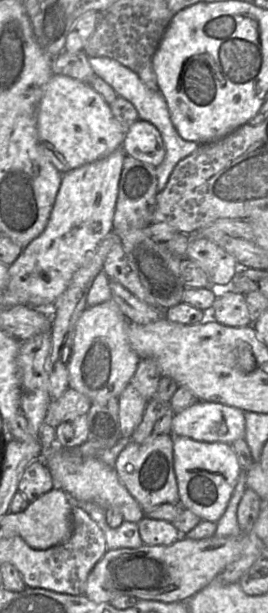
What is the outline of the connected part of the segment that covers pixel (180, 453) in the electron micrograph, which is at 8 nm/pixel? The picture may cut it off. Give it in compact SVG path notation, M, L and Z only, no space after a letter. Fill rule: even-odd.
M174 435L173 461L179 504L192 511L201 520L216 523L226 511L241 471L232 444L203 442Z

